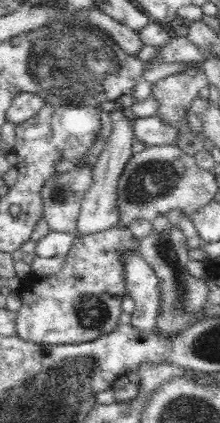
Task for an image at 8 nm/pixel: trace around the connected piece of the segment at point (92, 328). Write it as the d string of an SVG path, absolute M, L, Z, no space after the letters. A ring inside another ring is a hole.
M110 229L76 237L66 255L60 273L50 275L29 274L19 293L22 306L16 313L16 333L24 341L56 345L91 342L116 329L124 289L123 264L119 255L126 249L138 252L140 243L133 241L129 229Z

